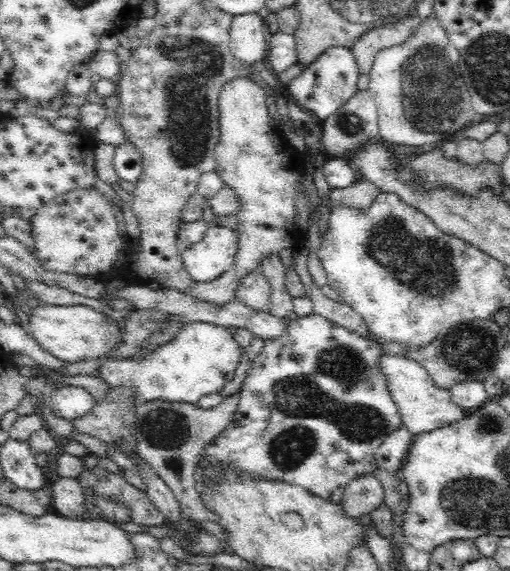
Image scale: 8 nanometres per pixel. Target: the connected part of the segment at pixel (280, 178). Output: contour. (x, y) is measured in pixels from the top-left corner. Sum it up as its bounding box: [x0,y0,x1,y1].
[188,77,382,304]

